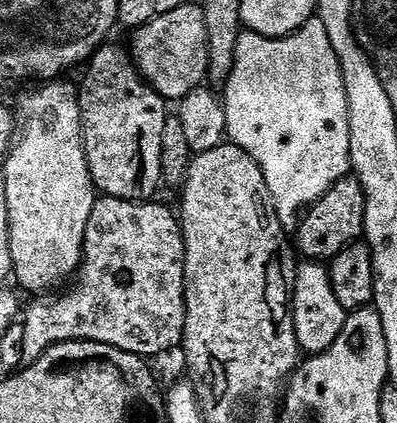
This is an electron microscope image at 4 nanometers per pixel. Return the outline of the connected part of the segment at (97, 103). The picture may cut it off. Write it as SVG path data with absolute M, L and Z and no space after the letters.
M108 41L96 49L85 70L87 72L83 75L83 84L80 82L77 90L81 105L85 161L89 165L95 190L109 199L124 199L134 203L150 200L159 183L164 182L161 169L161 133L169 114L168 100L162 99L140 75L128 48L118 47L114 41Z

